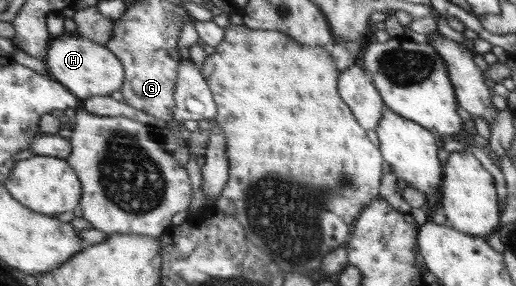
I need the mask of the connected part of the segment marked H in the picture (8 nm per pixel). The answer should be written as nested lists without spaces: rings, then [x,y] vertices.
[[[64,33],[53,37],[46,51],[46,58],[50,76],[82,100],[94,97],[95,94],[110,95],[115,90],[120,90],[125,82],[125,69],[121,59],[108,47],[81,35]]]

